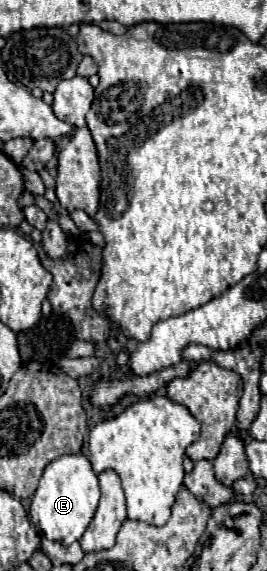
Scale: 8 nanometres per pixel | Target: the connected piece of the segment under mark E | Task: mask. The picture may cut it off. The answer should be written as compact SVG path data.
M84 454L60 456L46 466L40 478L40 484L30 504L30 518L48 540L68 546L80 540L82 534L86 532L98 508L98 500L100 500L98 476L94 474L90 460Z

